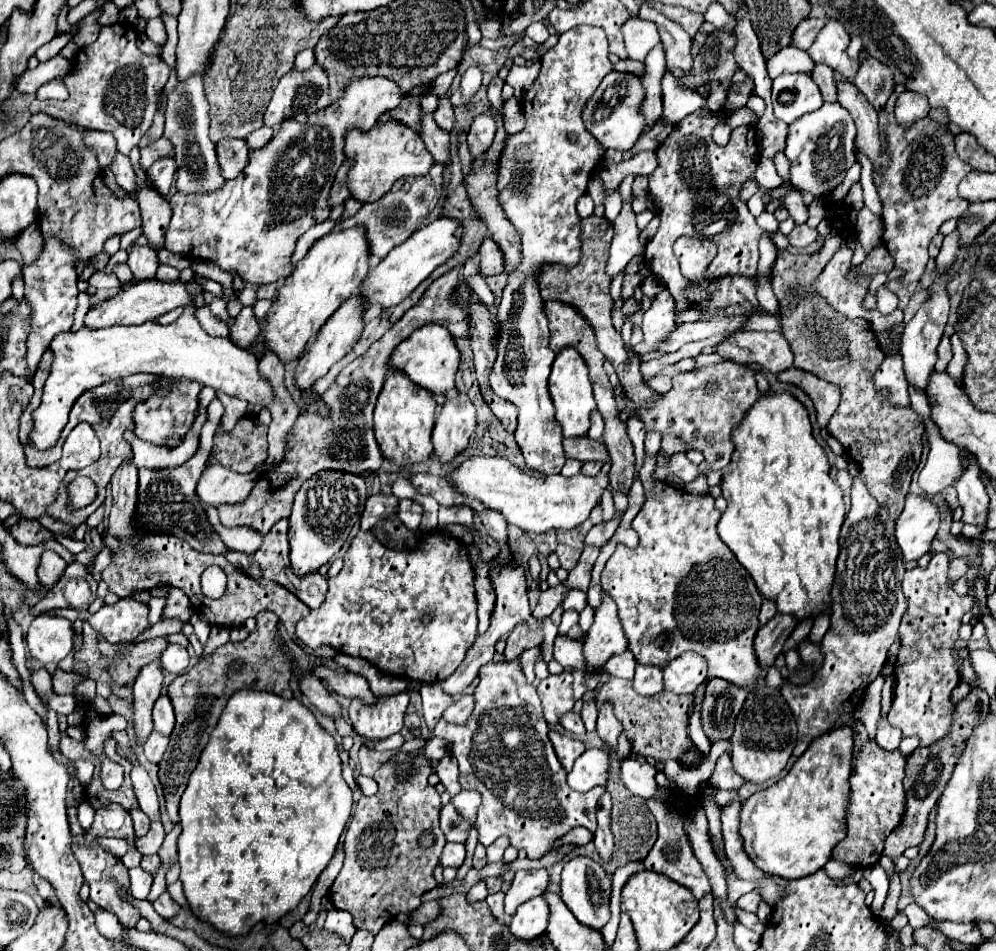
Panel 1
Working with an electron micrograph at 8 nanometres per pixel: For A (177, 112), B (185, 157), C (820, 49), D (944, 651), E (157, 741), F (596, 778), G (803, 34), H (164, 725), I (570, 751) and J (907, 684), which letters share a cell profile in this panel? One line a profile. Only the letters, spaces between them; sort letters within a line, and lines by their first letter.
A B
C
D J
E
F
G
H
I

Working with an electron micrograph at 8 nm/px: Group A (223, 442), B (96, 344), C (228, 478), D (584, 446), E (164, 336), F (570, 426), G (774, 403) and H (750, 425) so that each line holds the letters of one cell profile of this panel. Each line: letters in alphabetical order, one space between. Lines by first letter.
A
B E
C
D
F
G H

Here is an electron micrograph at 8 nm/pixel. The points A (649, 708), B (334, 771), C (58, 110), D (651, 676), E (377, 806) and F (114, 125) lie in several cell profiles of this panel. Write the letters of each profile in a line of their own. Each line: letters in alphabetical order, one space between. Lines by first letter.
A
B
C F
D
E

